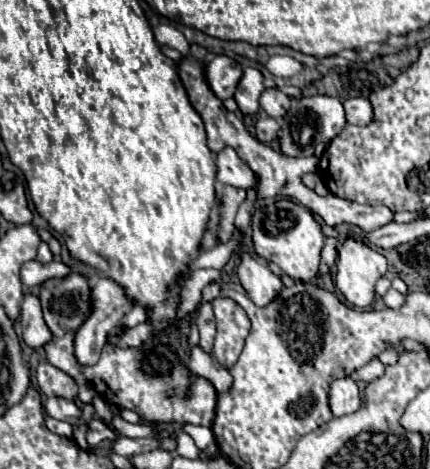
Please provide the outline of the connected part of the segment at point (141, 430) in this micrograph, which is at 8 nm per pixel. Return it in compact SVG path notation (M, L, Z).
M115 414L111 421L111 425L119 435L129 438L143 438L156 436L156 432L151 425L131 424L123 420L119 415Z

